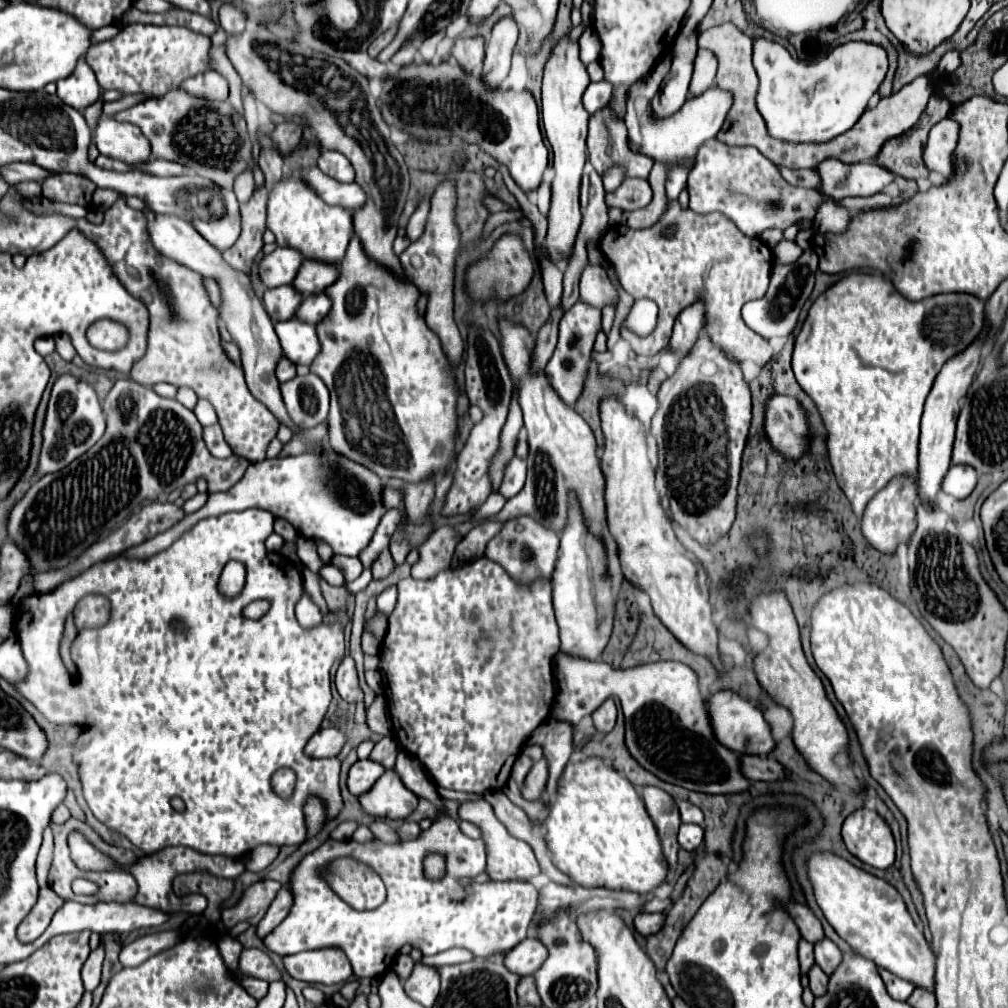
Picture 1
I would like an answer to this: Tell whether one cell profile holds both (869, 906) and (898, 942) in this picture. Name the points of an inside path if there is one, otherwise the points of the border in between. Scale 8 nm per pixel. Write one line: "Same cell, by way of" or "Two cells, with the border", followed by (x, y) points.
Same cell, by way of (883, 925)

